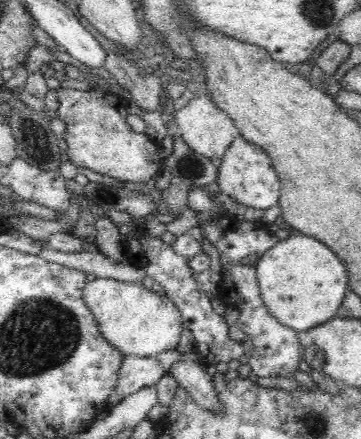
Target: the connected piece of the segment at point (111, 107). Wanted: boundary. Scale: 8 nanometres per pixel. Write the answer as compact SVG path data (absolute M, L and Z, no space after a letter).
M57 88L60 106L58 117L65 123L63 139L68 144L65 159L70 160L77 169L88 168L107 177L114 177L122 182L148 183L152 177L161 172L164 158L159 154L159 143L145 133L138 133L128 125L127 100L112 94L96 90L63 89Z

